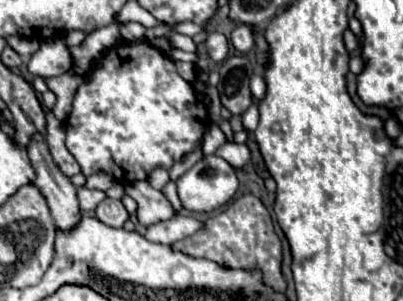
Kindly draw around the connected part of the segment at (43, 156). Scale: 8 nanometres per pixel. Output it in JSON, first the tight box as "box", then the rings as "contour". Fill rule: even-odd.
{"box":[25,133,81,231],"contour":[[[39,133],[31,137],[31,145],[25,145],[25,149],[31,157],[31,167],[35,169],[33,185],[37,189],[43,189],[57,227],[61,231],[71,229],[81,219],[75,185],[69,177],[63,177],[63,173],[59,173],[59,167],[55,165],[47,143],[43,137],[39,137]]]}

